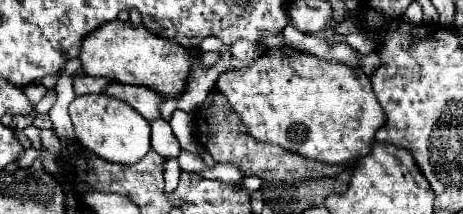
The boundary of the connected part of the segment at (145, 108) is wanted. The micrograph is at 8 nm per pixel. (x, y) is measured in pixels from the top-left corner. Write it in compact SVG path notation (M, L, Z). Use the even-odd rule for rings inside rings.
M111 83L105 87L103 91L109 97L117 97L121 101L125 101L127 105L131 105L133 109L137 109L147 121L153 121L159 117L159 99L157 95L151 95L149 89L145 87L133 87L133 85L125 85L125 83Z

